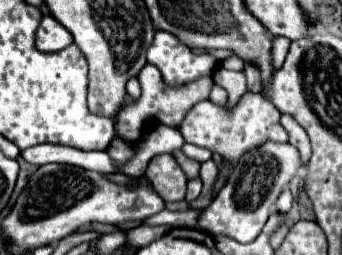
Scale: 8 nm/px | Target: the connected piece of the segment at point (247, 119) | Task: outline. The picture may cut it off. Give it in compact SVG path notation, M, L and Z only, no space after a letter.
M245 92L233 108L227 104L215 106L215 102L211 102L211 100L195 104L187 112L179 130L185 138L185 142L207 148L215 154L221 154L225 158L225 162L233 168L245 152L249 152L249 150L253 150L265 142L287 142L289 134L281 126L279 116L281 116L279 110L265 96L255 94L255 92Z

